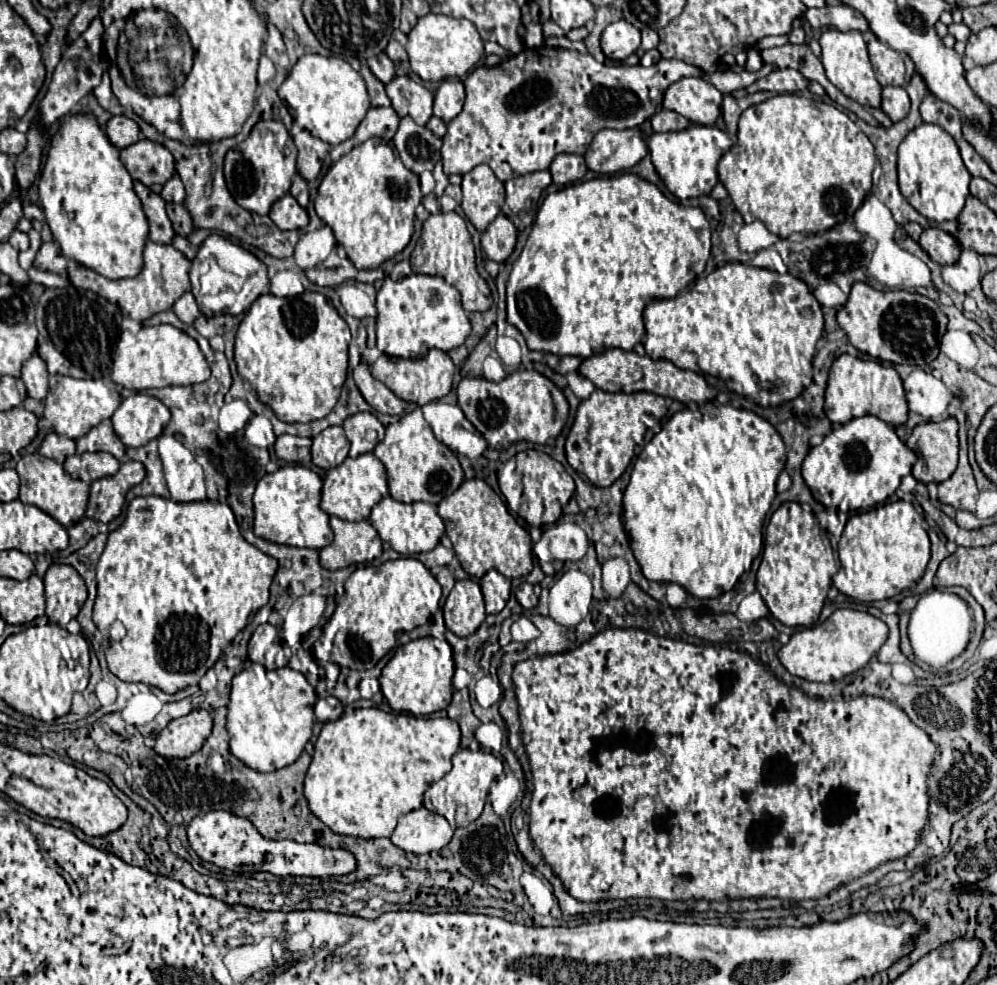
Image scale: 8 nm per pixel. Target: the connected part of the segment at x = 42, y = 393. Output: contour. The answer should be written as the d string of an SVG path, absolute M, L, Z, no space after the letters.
M34 352L22 366L22 380L28 388L28 396L44 400L48 394L48 368L46 362Z

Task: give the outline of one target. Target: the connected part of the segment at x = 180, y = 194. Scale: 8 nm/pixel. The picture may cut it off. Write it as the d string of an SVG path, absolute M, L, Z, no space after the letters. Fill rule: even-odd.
M174 174L166 184L164 184L164 190L160 194L166 202L184 202L186 198L186 192L184 192L184 186L182 186L182 180L178 178L178 174Z

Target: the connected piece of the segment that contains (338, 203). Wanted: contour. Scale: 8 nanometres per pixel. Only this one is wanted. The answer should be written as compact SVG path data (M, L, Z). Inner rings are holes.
M370 138L330 166L318 186L314 206L322 222L334 230L336 242L344 246L352 264L372 270L408 246L414 232L414 210L420 202L418 174L404 166L388 142Z

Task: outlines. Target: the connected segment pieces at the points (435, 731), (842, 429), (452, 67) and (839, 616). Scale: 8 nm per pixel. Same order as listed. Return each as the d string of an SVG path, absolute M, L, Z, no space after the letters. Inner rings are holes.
M380 708L352 710L324 724L304 780L304 796L310 810L336 834L356 838L392 836L398 818L420 808L428 786L450 772L450 758L456 754L458 746L460 728L450 718L416 718L410 714L384 712Z
M862 416L834 428L820 446L814 446L802 464L802 476L812 496L826 508L861 512L886 502L916 460L918 456L896 436L894 426L876 416Z
M426 14L418 18L418 24L408 34L406 52L410 56L410 66L414 74L422 80L448 80L466 76L484 56L484 40L470 20L450 18L444 14Z
M842 608L842 610L836 610L820 626L804 628L792 634L788 644L780 648L778 658L792 676L804 678L808 682L832 682L864 668L868 660L886 642L886 636L888 636L888 628L882 620L874 618L868 612Z

